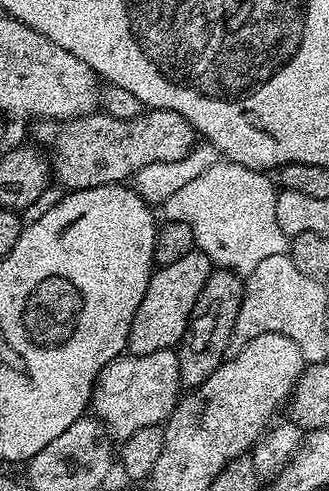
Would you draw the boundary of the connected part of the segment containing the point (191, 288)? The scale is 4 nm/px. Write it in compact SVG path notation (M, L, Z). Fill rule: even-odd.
M198 249L185 253L185 257L173 261L173 265L152 270L145 297L141 297L141 305L137 305L137 313L129 329L127 351L132 355L144 355L178 348L191 320L193 305L197 305L197 293L205 289L205 281L209 281L212 270L210 257Z

